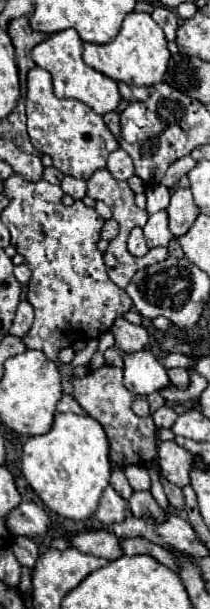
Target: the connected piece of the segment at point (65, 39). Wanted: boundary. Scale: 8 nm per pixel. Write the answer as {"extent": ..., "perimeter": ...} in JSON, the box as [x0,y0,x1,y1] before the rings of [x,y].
{"extent":[31,29,121,115],"perimeter":[[[67,29],[67,31],[59,31],[55,35],[51,35],[49,39],[45,39],[43,43],[35,45],[31,51],[31,59],[47,69],[53,77],[53,91],[57,97],[67,97],[67,99],[77,99],[85,105],[89,105],[95,113],[105,115],[109,111],[115,111],[121,97],[119,97],[119,89],[117,83],[113,79],[109,79],[103,73],[97,73],[95,69],[87,67],[83,57],[83,41],[79,37],[79,33],[75,29]]]}

